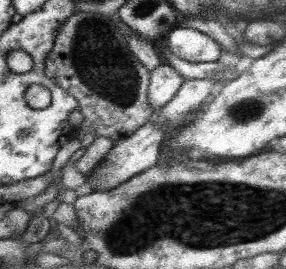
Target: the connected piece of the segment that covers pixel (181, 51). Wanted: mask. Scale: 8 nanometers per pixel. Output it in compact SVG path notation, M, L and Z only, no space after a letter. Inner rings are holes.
M176 27L166 36L171 54L192 63L218 61L220 45L207 34L194 28Z

